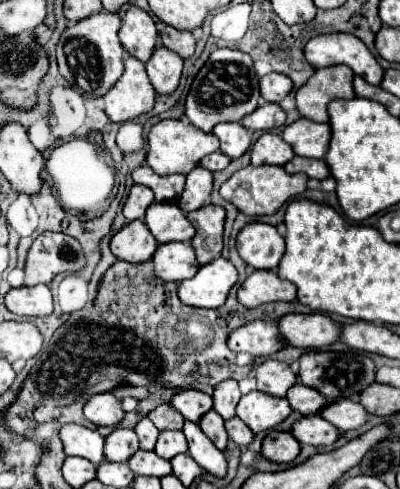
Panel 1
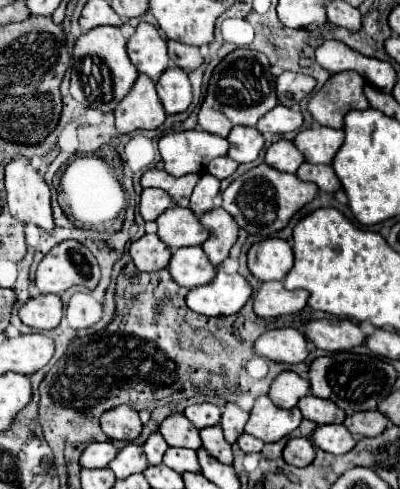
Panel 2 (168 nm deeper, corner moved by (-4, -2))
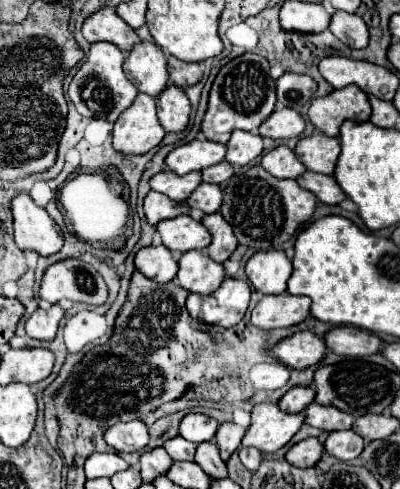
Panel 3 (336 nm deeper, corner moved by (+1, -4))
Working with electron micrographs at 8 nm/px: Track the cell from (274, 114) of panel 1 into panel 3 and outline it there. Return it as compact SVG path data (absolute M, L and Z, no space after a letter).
M281 108L275 110L259 128L259 134L263 138L273 138L273 140L287 140L287 138L297 138L305 130L305 120L301 118L299 112L293 108Z

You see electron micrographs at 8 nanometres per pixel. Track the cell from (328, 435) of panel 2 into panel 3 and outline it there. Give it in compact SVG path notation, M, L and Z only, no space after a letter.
M343 430L343 432L329 432L323 446L325 446L327 454L331 454L343 462L349 462L363 452L365 440L361 436L357 436L353 430Z

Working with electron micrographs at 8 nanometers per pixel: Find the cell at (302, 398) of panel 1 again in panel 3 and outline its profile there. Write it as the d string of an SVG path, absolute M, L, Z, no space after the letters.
M313 402L307 410L305 410L305 418L307 424L325 430L325 432L335 432L335 430L349 430L355 422L355 418L347 412L341 412L333 406L321 406L317 402Z

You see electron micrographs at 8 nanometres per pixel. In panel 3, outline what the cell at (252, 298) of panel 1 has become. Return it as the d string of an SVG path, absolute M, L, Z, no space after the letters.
M263 296L263 300L255 306L251 314L251 322L261 330L289 328L303 322L309 316L311 300L305 296Z

